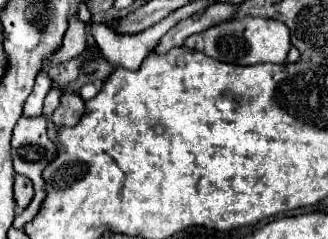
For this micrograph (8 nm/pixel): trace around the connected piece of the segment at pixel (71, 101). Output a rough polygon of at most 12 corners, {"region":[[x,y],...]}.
{"region":[[64,93],[50,119],[60,127],[74,127],[84,115],[80,95]]}

